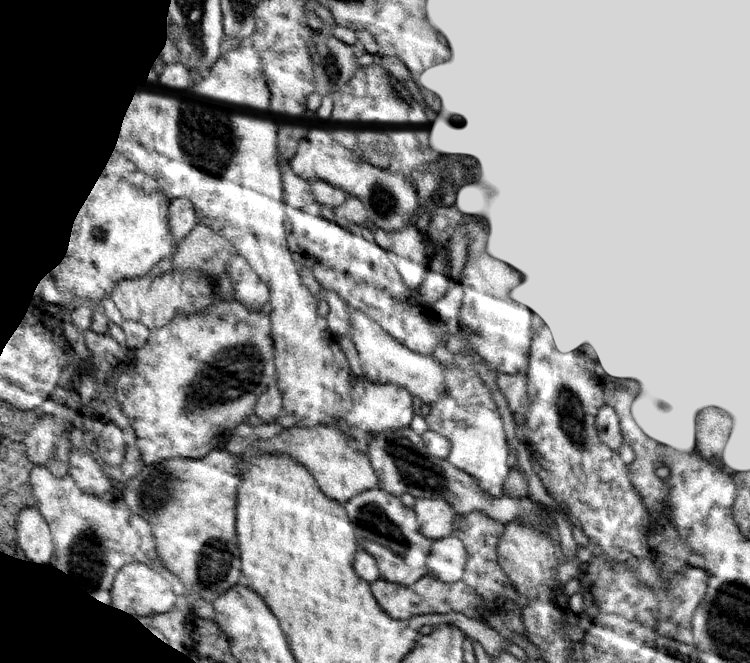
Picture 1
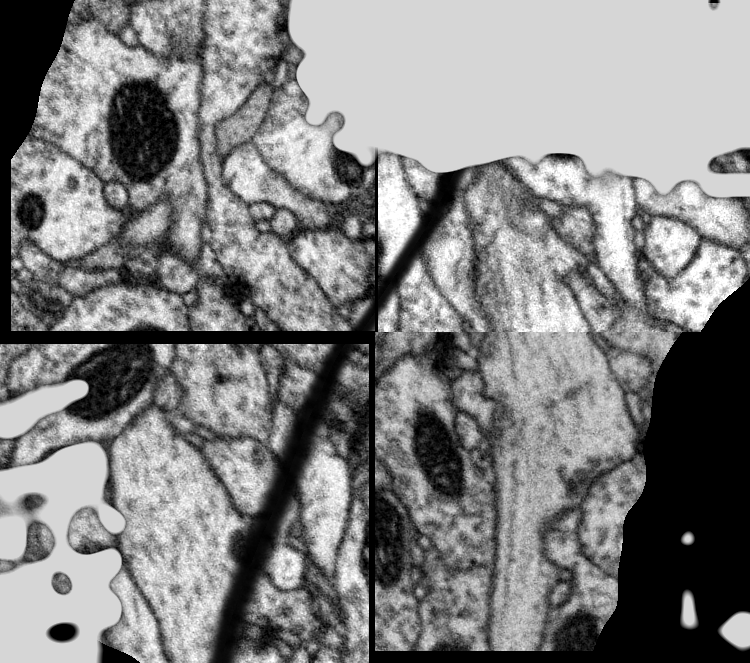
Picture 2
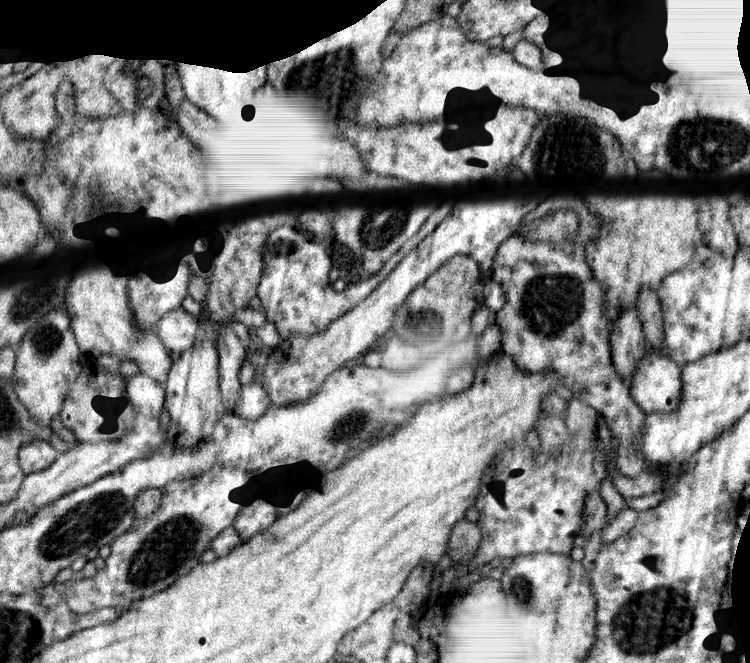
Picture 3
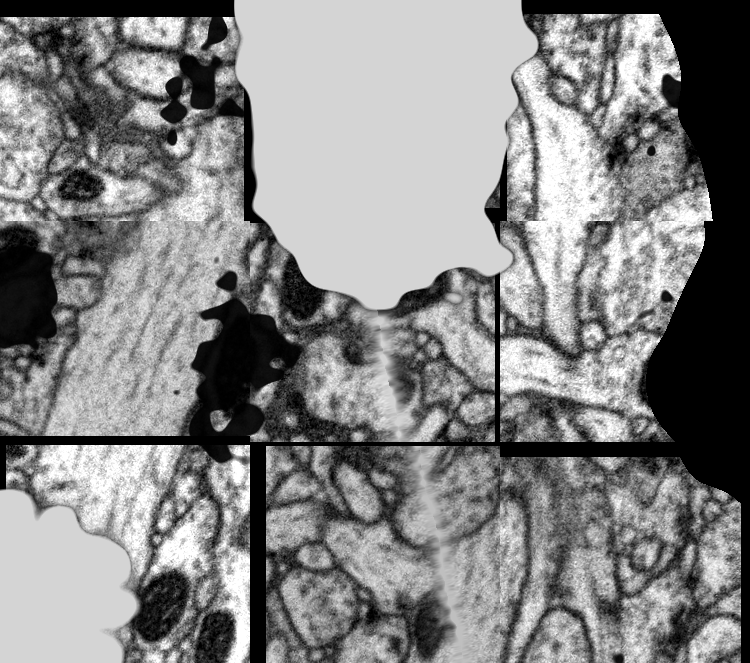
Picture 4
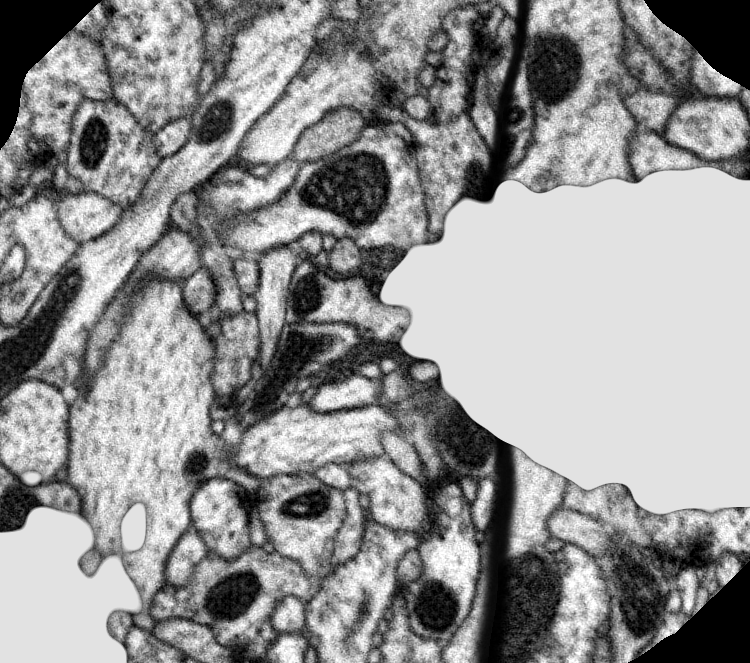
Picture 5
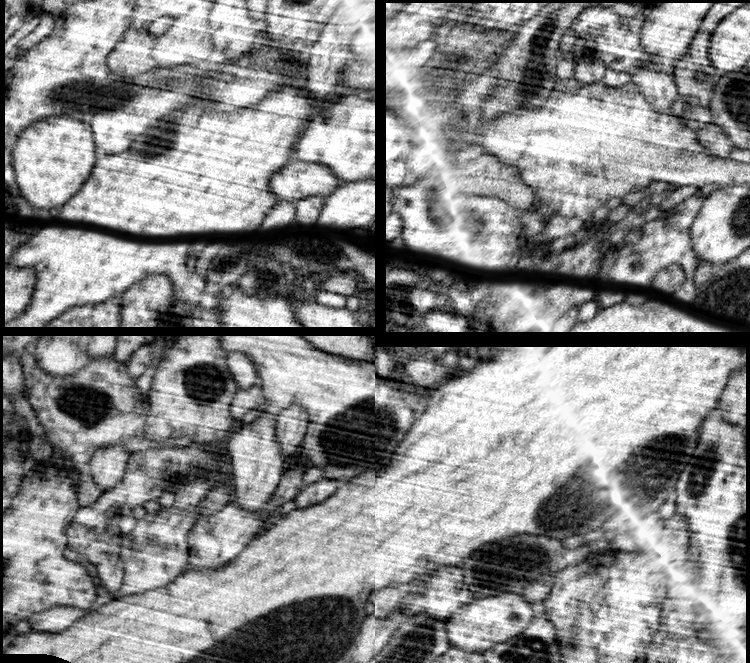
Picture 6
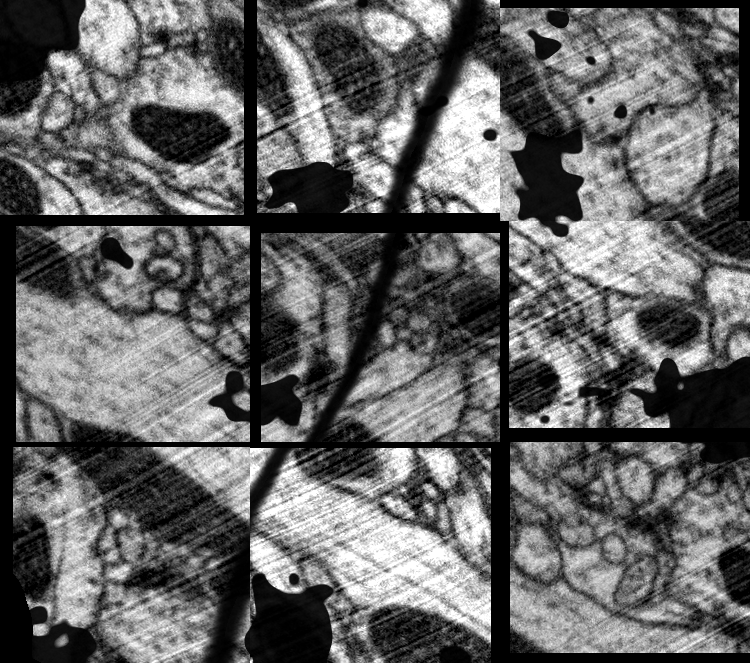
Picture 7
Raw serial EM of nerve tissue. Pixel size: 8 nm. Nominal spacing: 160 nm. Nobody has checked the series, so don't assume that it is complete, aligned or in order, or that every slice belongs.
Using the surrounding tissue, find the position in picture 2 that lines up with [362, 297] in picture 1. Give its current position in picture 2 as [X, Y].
[283, 310]

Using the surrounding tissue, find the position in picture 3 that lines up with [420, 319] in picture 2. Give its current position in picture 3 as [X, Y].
[302, 438]

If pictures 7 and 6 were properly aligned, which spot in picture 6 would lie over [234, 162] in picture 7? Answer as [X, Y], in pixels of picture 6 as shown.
[534, 192]

